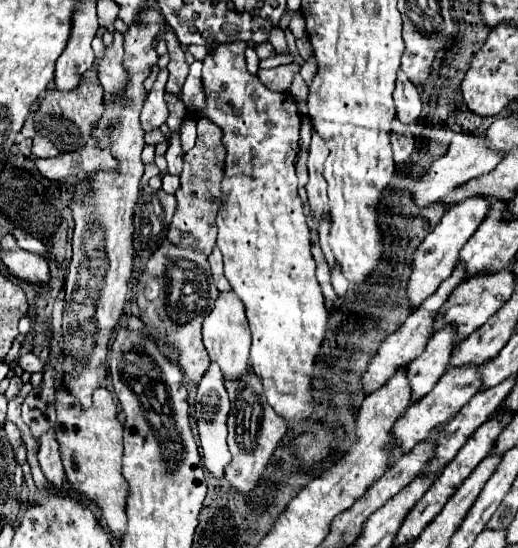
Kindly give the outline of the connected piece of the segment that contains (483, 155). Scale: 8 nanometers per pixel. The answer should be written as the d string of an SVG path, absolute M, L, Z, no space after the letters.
M456 134L452 138L452 144L448 148L448 152L444 156L440 156L428 170L424 176L420 176L420 180L410 188L410 196L414 200L416 206L430 206L438 200L444 198L444 194L452 188L458 188L462 184L466 184L472 178L484 176L488 172L492 172L498 164L498 160L502 160L502 156L498 156L496 152L490 152L486 148L486 142L482 140L482 136L472 136L472 134Z

